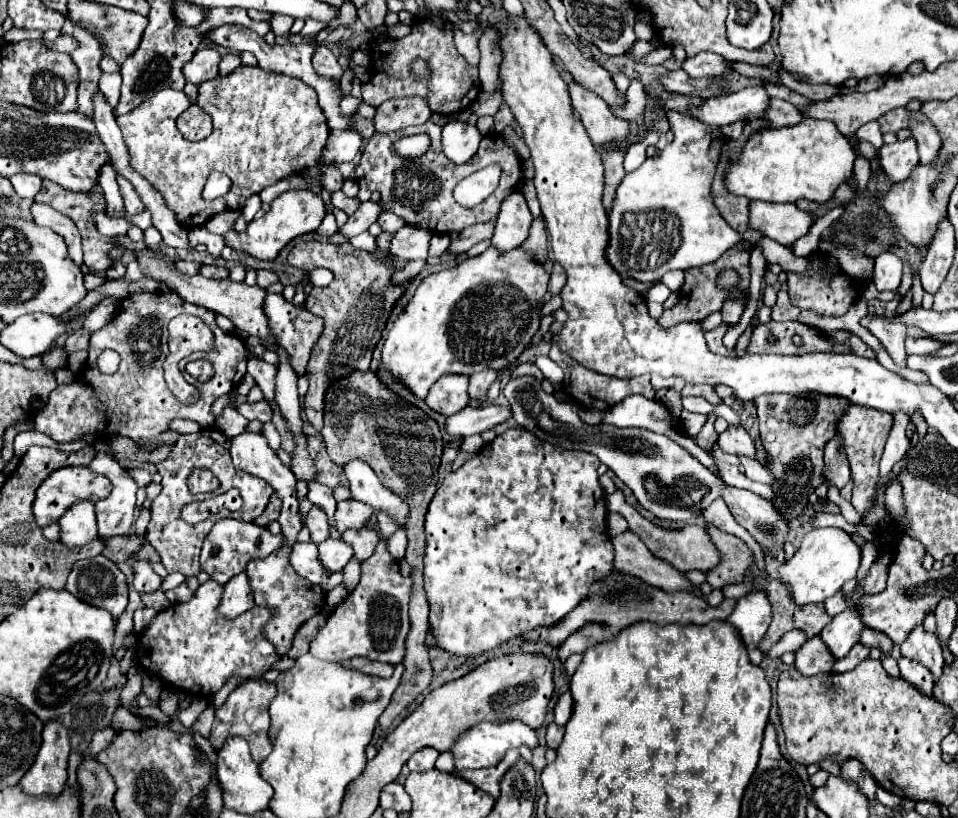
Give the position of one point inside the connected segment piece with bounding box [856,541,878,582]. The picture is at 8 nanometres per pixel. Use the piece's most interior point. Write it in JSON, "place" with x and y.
{"place":[869,553]}

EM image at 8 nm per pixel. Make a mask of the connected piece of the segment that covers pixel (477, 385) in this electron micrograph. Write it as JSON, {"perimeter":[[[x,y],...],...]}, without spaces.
{"perimeter":[[[488,368],[480,374],[472,374],[470,376],[470,388],[468,388],[470,398],[486,402],[486,390],[494,380],[496,380],[496,370],[492,370],[492,368]]]}

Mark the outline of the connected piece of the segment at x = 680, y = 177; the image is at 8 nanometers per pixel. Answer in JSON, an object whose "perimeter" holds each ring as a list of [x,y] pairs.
{"perimeter":[[[664,110],[674,140],[656,156],[646,158],[646,162],[624,176],[618,186],[614,208],[608,214],[610,220],[610,242],[608,242],[608,262],[616,266],[620,276],[636,278],[640,282],[658,282],[670,270],[688,270],[694,266],[704,266],[716,262],[722,252],[732,248],[740,234],[736,234],[728,222],[724,222],[712,198],[714,170],[720,158],[723,136],[720,128],[704,126],[690,116],[676,110]]]}

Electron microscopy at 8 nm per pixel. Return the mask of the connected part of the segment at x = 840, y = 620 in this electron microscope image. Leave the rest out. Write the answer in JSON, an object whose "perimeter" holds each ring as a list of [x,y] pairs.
{"perimeter":[[[848,604],[848,608],[832,618],[828,626],[820,632],[822,640],[828,644],[828,650],[836,660],[844,658],[850,648],[860,640],[860,632],[864,630],[864,622],[856,604]]]}

